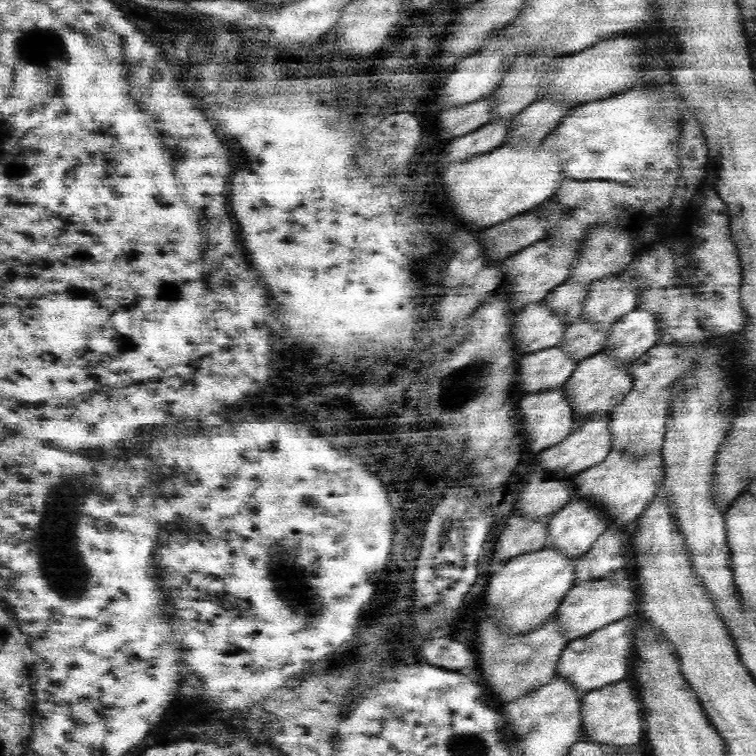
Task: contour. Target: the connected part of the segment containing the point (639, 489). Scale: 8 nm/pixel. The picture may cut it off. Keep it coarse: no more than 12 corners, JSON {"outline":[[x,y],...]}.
{"outline":[[612,448],[576,474],[622,528],[633,526],[663,478],[661,453],[636,458]]}

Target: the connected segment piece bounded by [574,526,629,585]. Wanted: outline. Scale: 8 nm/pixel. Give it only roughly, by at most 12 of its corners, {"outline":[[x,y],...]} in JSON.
{"outline":[[610,526],[575,560],[574,584],[624,568],[628,534]]}

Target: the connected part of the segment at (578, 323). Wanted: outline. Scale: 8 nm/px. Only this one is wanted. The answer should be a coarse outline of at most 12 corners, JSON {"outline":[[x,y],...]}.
{"outline":[[580,316],[558,346],[578,362],[600,353],[610,329]]}

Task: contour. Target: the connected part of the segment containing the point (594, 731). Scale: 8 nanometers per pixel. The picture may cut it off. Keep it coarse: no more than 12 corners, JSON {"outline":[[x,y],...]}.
{"outline":[[626,680],[582,697],[580,740],[626,750],[642,705]]}

